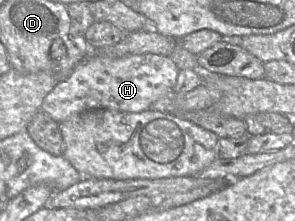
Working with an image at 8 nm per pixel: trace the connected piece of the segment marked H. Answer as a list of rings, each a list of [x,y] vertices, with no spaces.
[[[146,53],[110,58],[91,54],[79,62],[69,76],[46,95],[41,109],[57,123],[94,109],[127,113],[147,111],[155,101],[173,92],[178,72],[178,67],[169,56]]]

